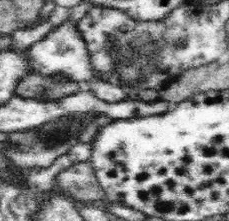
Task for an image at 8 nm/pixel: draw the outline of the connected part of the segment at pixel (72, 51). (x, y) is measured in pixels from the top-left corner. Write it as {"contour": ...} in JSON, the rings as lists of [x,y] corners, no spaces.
{"contour":[[[63,22],[60,26],[53,28],[47,36],[40,42],[34,43],[22,53],[28,62],[29,70],[27,73],[37,72],[41,75],[54,75],[64,73],[70,79],[76,81],[84,88],[91,89],[99,99],[105,101],[123,101],[128,95],[123,92],[119,85],[105,82],[95,76],[94,68],[91,66],[88,50],[85,48],[85,40],[76,29],[73,22]]]}

